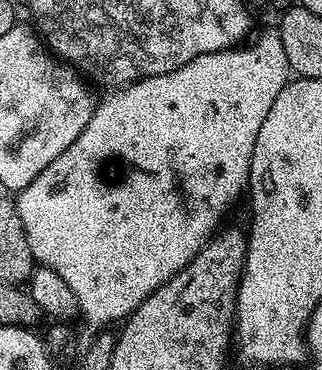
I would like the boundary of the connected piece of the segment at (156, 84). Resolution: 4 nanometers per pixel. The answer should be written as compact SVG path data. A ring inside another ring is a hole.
M270 27L258 37L258 42L251 49L235 47L224 49L221 53L209 53L192 59L184 67L171 73L156 75L155 77L142 77L132 81L129 85L115 88L106 98L99 100L94 107L92 119L88 119L88 127L80 131L76 143L68 147L28 187L24 187L17 194L16 204L20 223L24 227L24 235L28 239L28 247L32 251L35 262L39 266L56 271L64 283L76 295L81 316L87 317L98 327L110 327L113 321L121 322L148 299L164 283L168 283L178 274L186 264L206 246L207 241L214 236L216 230L223 224L222 216L234 205L238 196L243 196L250 180L250 164L252 151L256 147L256 135L260 135L260 126L268 111L272 111L272 103L276 103L276 95L284 91L287 81L291 80L288 55L284 55L284 42L280 40L277 28Z

